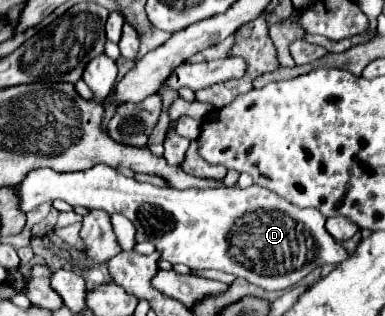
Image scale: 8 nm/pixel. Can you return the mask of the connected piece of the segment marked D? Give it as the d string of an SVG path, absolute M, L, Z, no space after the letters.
M98 164L90 170L82 172L52 172L48 168L30 172L20 182L20 210L30 212L42 202L64 200L70 206L84 208L100 208L110 214L124 214L136 226L136 242L150 240L162 252L162 260L172 264L186 264L194 270L222 270L234 276L246 278L248 282L272 292L272 290L288 290L298 284L306 274L310 274L316 266L324 264L340 264L348 258L348 252L326 232L326 218L316 208L298 208L288 204L274 192L262 186L250 188L208 188L208 190L174 190L174 188L156 188L152 184L136 182L132 178L122 176L118 170L108 168L106 164Z

